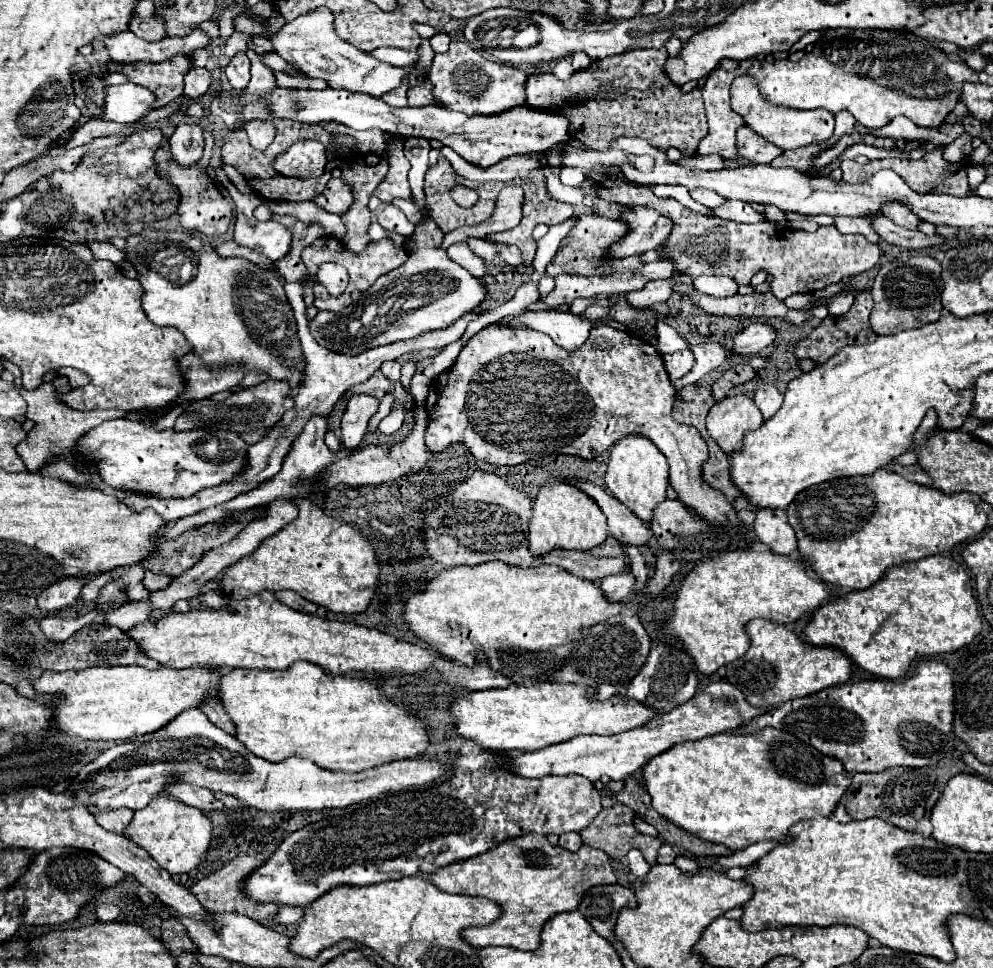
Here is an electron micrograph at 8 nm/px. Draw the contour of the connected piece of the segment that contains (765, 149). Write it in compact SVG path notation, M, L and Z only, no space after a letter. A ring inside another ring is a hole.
M748 126L738 128L738 154L746 158L748 162L758 162L758 164L770 164L776 156L782 154L778 146L772 146L768 140L752 132Z

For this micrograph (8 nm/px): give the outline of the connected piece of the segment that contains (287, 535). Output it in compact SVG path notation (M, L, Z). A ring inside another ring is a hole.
M308 498L298 500L298 518L286 524L278 534L268 536L262 544L240 562L230 566L220 580L228 598L240 600L258 592L294 590L302 598L320 604L332 612L364 612L378 588L378 558L374 546L352 526L324 514Z

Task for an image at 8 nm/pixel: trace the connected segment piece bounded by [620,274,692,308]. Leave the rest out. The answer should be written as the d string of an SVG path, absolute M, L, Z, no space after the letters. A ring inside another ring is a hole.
M674 274L668 280L652 280L642 290L632 290L632 292L620 294L620 296L624 296L632 306L648 308L648 306L654 306L658 302L666 302L670 298L672 286L676 282L680 282L680 284L692 284L692 278L690 276L682 276L682 274Z

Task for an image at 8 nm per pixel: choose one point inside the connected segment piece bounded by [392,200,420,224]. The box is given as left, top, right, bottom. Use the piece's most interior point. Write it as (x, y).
(412, 211)

